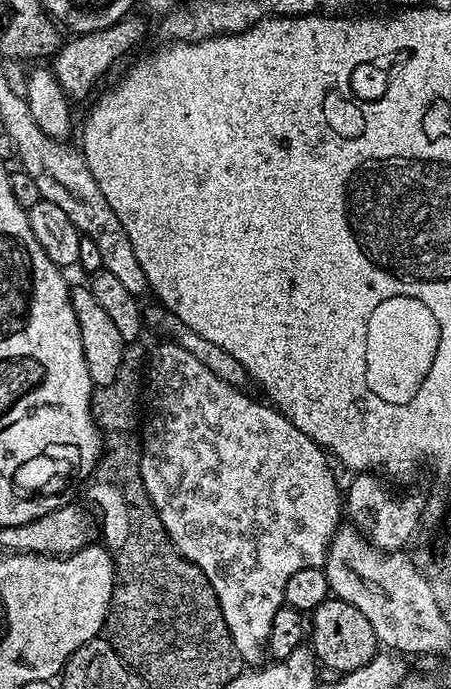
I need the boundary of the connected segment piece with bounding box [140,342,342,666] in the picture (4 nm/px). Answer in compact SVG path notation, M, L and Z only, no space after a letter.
M160 343L164 344L158 345L146 356L146 415L142 420L140 442L142 482L150 494L156 513L162 518L168 537L175 542L176 549L187 560L194 562L194 566L198 566L202 574L206 574L206 578L210 578L210 586L214 586L214 594L218 594L218 602L222 606L226 626L230 626L234 646L238 646L238 654L242 654L245 665L256 666L263 661L260 659L265 659L268 639L274 626L274 614L278 614L278 610L285 607L286 582L290 582L290 577L303 568L323 568L325 560L328 559L328 545L332 542L332 535L342 524L342 484L340 488L331 466L328 465L329 453L306 434L302 434L302 430L298 430L294 422L277 412L271 403L259 404L254 397L247 396L244 388L235 388L230 386L230 382L222 382L218 374L202 366L202 362L198 362L198 358L194 358L194 354L190 354L190 350L186 350L181 344Z

